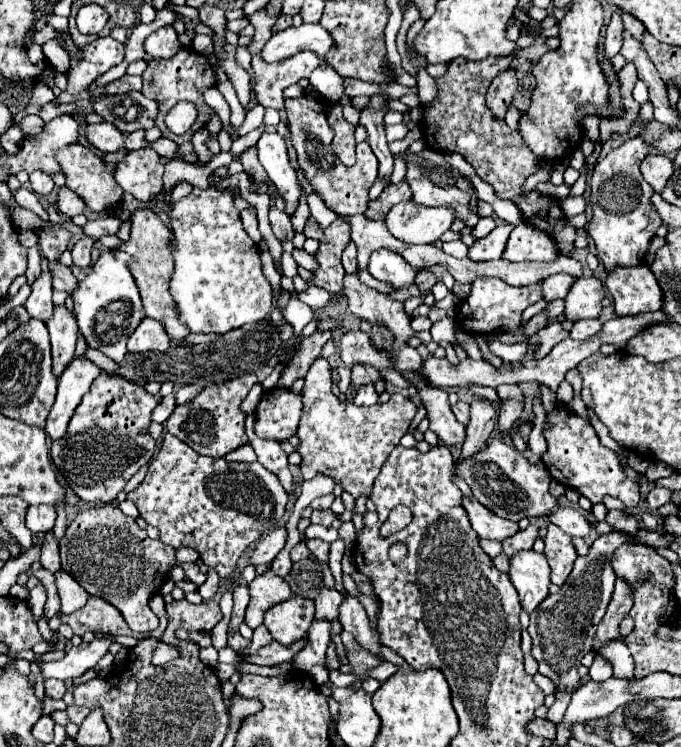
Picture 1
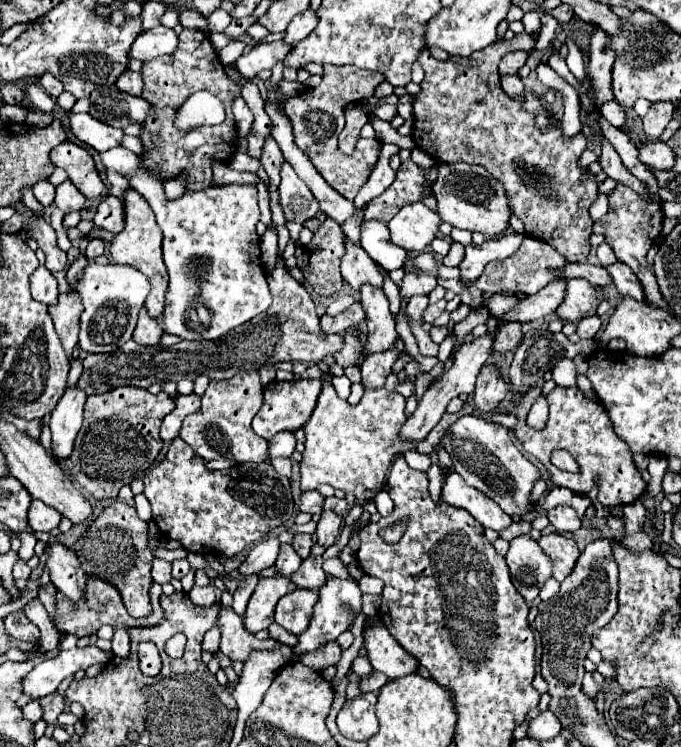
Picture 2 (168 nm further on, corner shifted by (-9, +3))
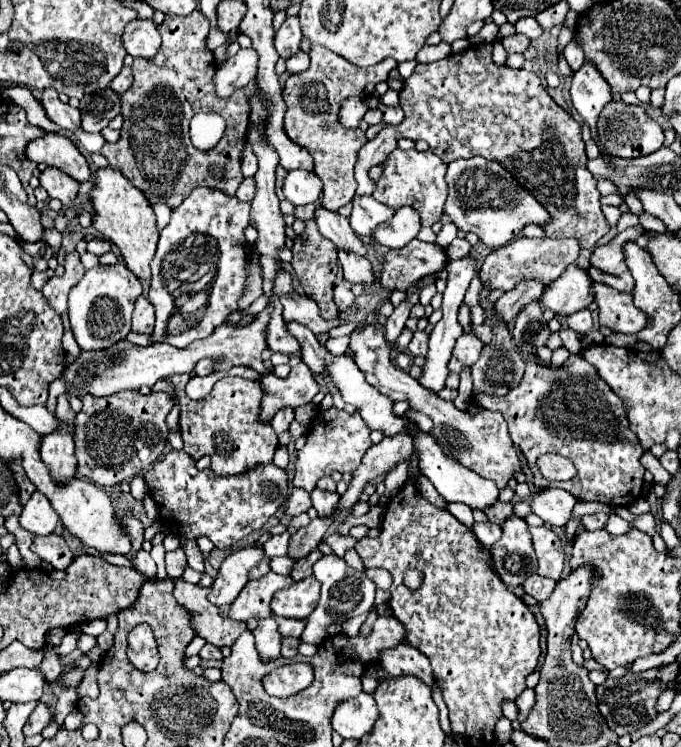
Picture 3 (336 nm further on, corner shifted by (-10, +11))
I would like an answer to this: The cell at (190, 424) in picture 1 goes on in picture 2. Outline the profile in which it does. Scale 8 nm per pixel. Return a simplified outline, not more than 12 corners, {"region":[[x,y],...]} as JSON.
{"region":[[257,371],[211,381],[181,439],[203,459],[267,459]]}

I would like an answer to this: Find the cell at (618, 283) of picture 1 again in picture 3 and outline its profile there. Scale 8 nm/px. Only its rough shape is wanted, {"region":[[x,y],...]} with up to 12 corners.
{"region":[[640,225],[618,233],[608,245],[592,249],[590,267],[600,273],[626,271],[622,247],[636,239]]}

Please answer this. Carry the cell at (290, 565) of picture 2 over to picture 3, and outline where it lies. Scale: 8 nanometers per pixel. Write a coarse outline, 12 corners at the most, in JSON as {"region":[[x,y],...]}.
{"region":[[288,531],[264,543],[266,557],[288,553]]}

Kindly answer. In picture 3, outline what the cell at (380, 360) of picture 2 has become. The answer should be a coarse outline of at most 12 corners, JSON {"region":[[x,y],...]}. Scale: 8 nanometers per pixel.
{"region":[[408,291],[406,299],[394,307],[386,319],[386,339],[398,339],[406,325],[418,291]]}

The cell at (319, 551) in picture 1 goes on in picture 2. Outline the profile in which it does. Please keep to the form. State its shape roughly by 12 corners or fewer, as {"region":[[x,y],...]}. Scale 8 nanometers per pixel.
{"region":[[323,511],[317,523],[317,543],[331,547],[341,533],[343,519]]}

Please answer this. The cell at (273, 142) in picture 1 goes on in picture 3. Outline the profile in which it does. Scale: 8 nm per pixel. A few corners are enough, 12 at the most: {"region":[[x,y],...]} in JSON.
{"region":[[290,171],[284,197],[292,205],[314,203],[322,181],[308,171]]}

